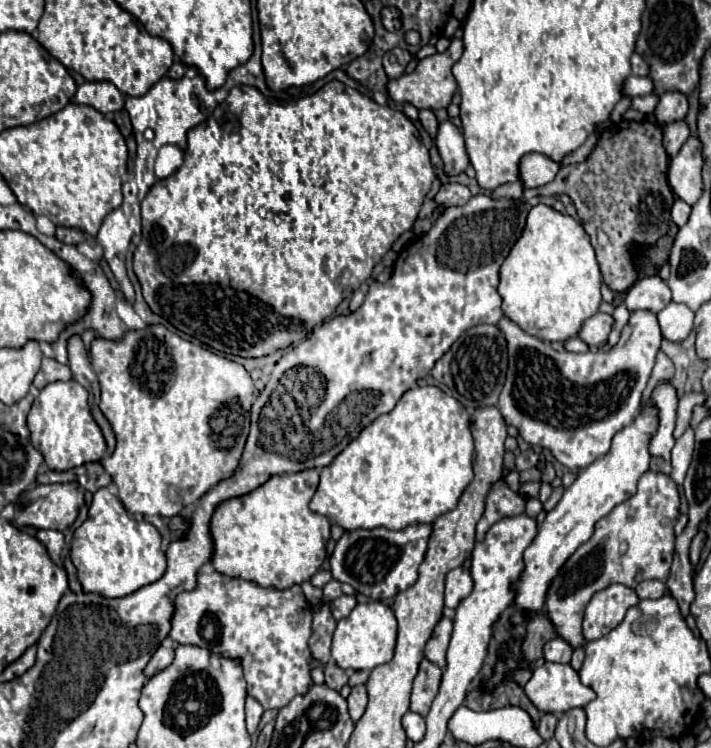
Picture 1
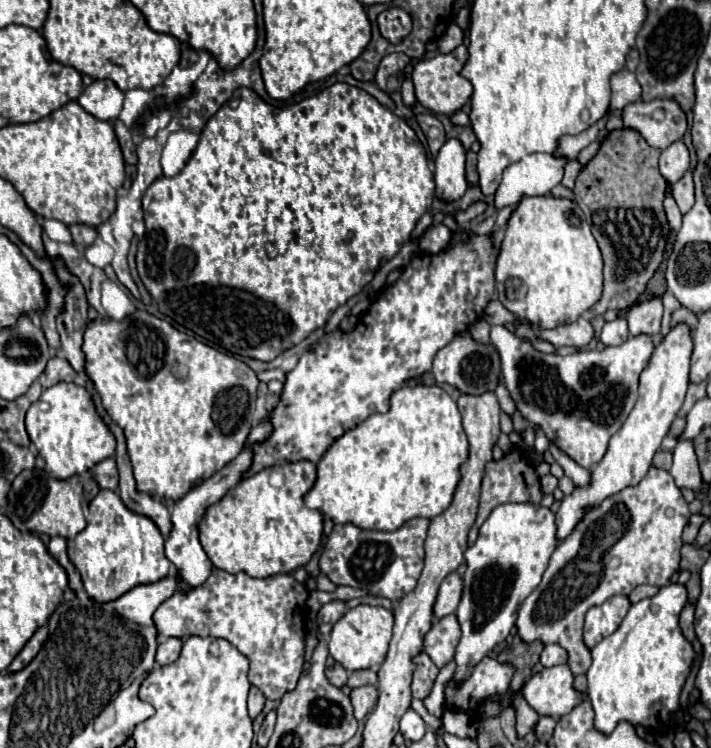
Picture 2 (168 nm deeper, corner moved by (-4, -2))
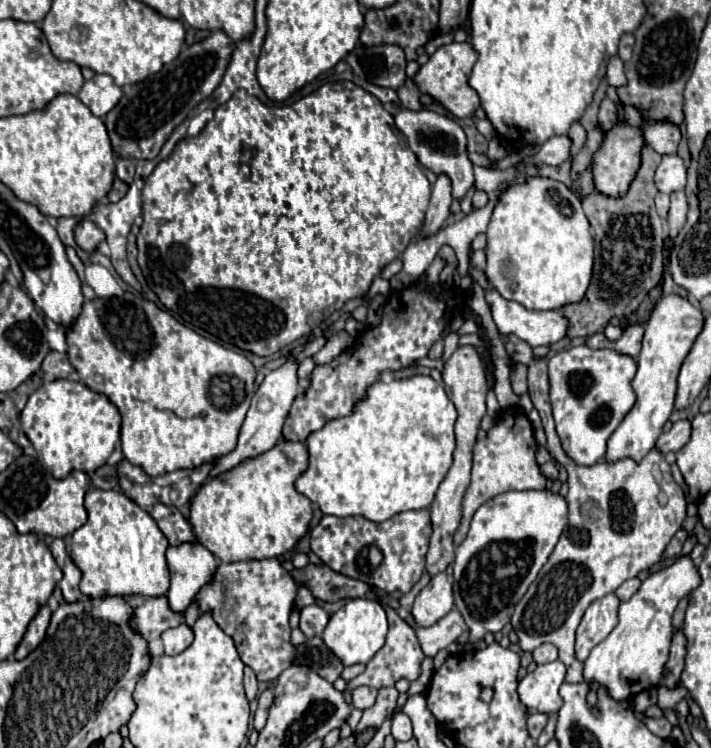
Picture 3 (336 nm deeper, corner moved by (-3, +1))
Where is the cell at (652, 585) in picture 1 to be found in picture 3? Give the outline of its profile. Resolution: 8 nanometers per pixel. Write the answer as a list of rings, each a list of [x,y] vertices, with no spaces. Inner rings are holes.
[[[635,577],[635,579],[627,579],[625,583],[621,583],[619,587],[617,587],[617,591],[615,591],[615,595],[621,599],[621,601],[627,601],[627,599],[631,599],[631,595],[639,589],[639,585],[641,585],[641,581]]]

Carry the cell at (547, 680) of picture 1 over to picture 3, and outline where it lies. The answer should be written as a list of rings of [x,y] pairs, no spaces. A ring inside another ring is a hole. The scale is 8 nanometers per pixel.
[[[561,661],[537,665],[535,671],[527,673],[517,687],[517,695],[523,705],[539,713],[557,713],[563,705],[559,687],[565,679],[565,665]]]

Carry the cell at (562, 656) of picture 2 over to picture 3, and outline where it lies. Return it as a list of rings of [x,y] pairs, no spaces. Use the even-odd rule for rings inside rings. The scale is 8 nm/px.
[[[543,643],[539,645],[535,651],[533,651],[533,659],[535,663],[549,663],[549,661],[555,661],[557,659],[557,647],[551,645],[551,643]]]

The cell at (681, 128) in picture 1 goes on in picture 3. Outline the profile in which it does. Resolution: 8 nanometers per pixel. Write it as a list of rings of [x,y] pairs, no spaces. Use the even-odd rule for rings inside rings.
[[[663,155],[663,161],[655,171],[655,185],[661,193],[683,191],[685,175],[687,175],[687,169],[679,155]]]

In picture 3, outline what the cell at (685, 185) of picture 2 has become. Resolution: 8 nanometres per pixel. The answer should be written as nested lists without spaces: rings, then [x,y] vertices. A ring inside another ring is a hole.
[[[675,191],[675,193],[671,193],[671,209],[669,209],[669,215],[667,215],[669,237],[671,239],[675,239],[675,235],[685,225],[685,217],[687,217],[687,197],[685,197],[685,191]]]

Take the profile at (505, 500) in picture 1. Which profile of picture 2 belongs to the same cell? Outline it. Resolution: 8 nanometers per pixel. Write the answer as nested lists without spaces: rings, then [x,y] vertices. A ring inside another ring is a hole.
[[[512,448],[510,454],[506,454],[500,462],[492,460],[486,466],[486,474],[482,480],[482,494],[480,494],[480,508],[478,508],[478,518],[468,534],[468,544],[474,544],[478,538],[478,530],[484,524],[484,518],[488,518],[488,514],[500,506],[500,504],[518,504],[518,502],[530,502],[530,504],[538,504],[542,498],[542,490],[540,490],[540,480],[534,472],[534,468],[528,464],[526,454],[522,454],[518,448]]]

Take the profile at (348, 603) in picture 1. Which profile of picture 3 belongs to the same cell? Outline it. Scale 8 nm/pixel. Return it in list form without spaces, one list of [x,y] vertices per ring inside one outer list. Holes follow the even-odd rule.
[[[309,605],[309,607],[303,607],[301,609],[301,615],[299,615],[299,629],[303,631],[305,637],[321,637],[325,625],[329,621],[329,615],[325,613],[323,607],[319,605]]]

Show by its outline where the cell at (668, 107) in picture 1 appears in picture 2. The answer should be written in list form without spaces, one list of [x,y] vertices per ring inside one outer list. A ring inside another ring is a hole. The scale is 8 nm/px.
[[[672,100],[628,104],[622,118],[626,128],[638,130],[644,140],[658,150],[668,148],[686,132],[686,114],[680,104]]]

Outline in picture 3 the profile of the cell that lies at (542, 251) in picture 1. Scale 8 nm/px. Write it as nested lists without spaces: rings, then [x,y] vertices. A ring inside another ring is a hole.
[[[527,175],[525,183],[515,183],[507,187],[491,213],[491,221],[487,227],[485,255],[487,255],[487,267],[485,267],[487,281],[505,299],[517,301],[527,309],[537,311],[561,309],[567,303],[581,301],[591,281],[593,237],[591,237],[591,225],[581,209],[579,197],[561,181],[553,181],[539,175]]]

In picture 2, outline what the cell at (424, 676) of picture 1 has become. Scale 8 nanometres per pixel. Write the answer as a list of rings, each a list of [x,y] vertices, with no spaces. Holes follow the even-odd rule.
[[[420,654],[416,658],[416,672],[414,672],[414,680],[412,680],[412,696],[418,700],[424,700],[430,694],[438,672],[440,672],[438,666],[426,654]]]

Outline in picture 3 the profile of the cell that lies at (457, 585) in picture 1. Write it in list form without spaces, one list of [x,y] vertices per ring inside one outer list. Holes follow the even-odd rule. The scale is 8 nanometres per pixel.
[[[445,573],[433,575],[429,585],[415,597],[411,615],[419,627],[435,625],[453,609],[453,587]]]

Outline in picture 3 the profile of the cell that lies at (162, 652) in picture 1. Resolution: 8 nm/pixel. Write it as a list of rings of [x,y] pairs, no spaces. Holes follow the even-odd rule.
[[[181,623],[179,627],[167,629],[161,639],[165,645],[165,655],[179,655],[181,651],[185,651],[191,643],[193,643],[193,631],[187,623]]]

